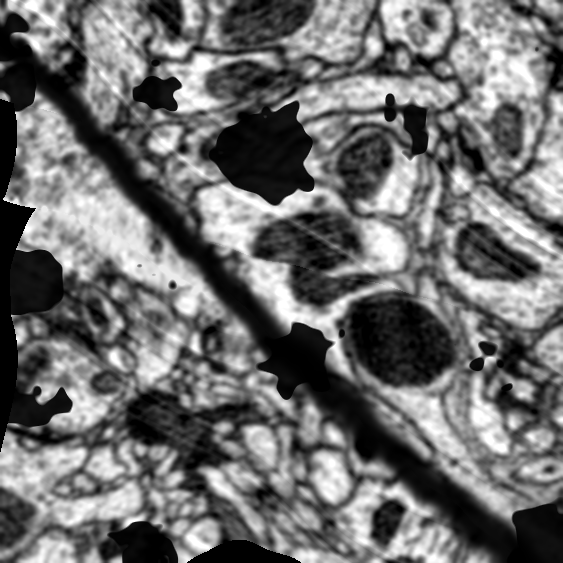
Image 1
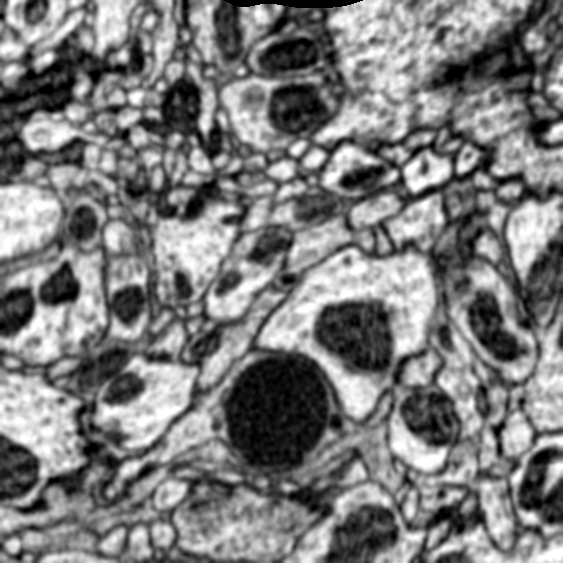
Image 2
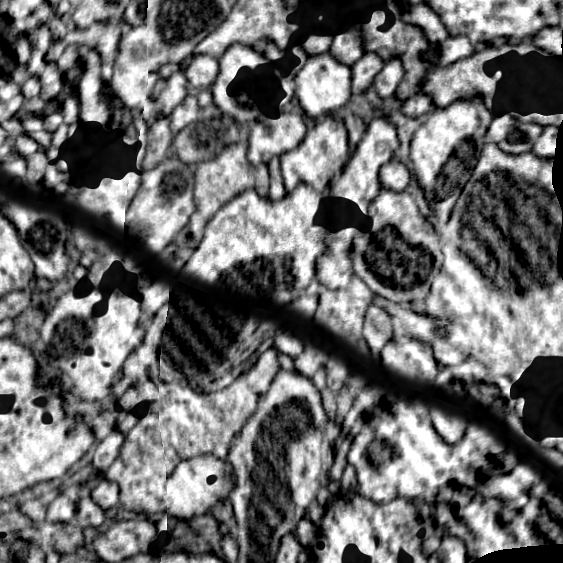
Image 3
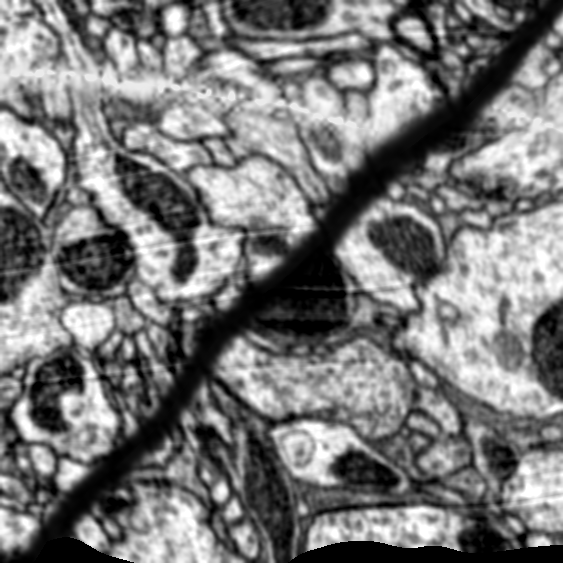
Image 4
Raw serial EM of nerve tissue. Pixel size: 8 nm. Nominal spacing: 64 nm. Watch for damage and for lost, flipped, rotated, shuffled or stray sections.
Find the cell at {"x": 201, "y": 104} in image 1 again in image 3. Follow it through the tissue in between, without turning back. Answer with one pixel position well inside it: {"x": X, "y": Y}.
{"x": 448, "y": 143}

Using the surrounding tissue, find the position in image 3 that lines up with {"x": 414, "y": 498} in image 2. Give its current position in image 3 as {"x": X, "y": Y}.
{"x": 335, "y": 375}

